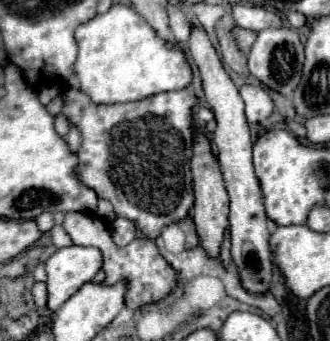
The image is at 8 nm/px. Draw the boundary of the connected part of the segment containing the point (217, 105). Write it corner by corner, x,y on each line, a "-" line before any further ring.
192,27
190,35
190,53
200,69
202,75
202,87
206,101
210,109
216,115
218,127
214,131
214,143
218,145
218,161
224,173
224,183
226,191
230,195
230,233
232,233
232,259
240,271
240,279
244,287
252,293
262,293
270,289
270,279
272,279
272,263
270,263
270,247
268,247
268,219
262,203
262,193
260,193
260,183
254,173
252,165
252,135
250,127
244,115
244,103
238,93
238,87
232,83
228,73
224,71
220,57
216,49
212,47
208,35
204,29

